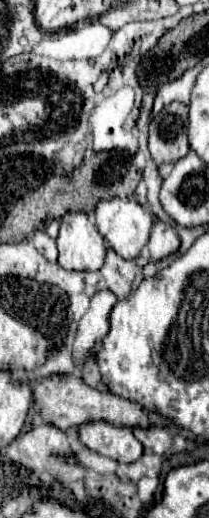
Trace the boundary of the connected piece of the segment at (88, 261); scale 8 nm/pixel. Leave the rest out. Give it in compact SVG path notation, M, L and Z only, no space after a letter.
M69 212L57 236L59 264L65 270L99 270L105 258L105 240L85 212Z

